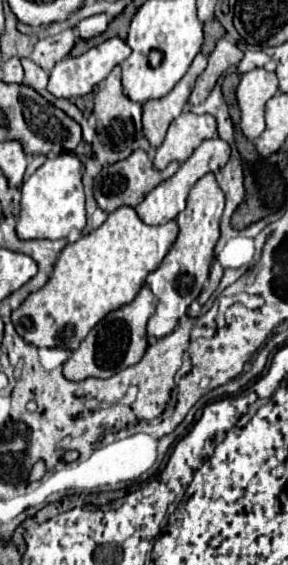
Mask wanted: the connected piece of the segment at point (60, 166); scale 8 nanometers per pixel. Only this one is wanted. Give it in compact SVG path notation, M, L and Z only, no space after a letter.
M73 152L47 158L41 168L31 174L21 186L21 216L17 222L17 236L21 240L37 238L67 238L71 230L85 228L85 194L83 194L83 162Z

